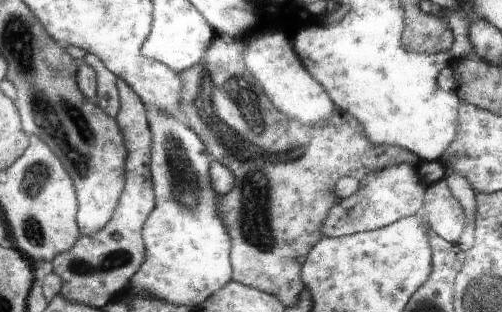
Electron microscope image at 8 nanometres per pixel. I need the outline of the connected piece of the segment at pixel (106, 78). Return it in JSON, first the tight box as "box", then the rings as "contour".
{"box":[76,55,120,117],"contour":[[[82,55],[76,59],[76,65],[90,65],[96,73],[97,94],[94,97],[94,102],[104,113],[110,117],[116,117],[120,111],[120,99],[118,89],[116,89],[116,78],[107,67],[104,67],[96,55]]]}

